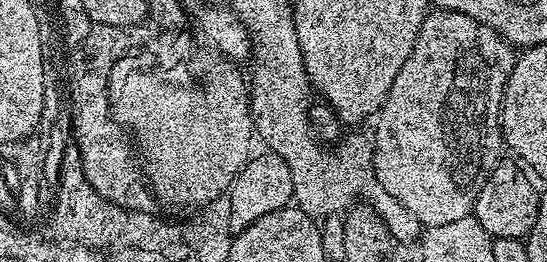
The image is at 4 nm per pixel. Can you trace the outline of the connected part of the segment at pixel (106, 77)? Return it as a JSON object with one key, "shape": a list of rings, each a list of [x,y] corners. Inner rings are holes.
{"shape":[[[92,23],[83,42],[71,49],[77,54],[77,120],[71,125],[71,132],[80,148],[84,174],[104,199],[127,210],[154,214],[158,211],[159,200],[144,176],[132,137],[113,118],[109,84],[125,47],[122,28]]]}

